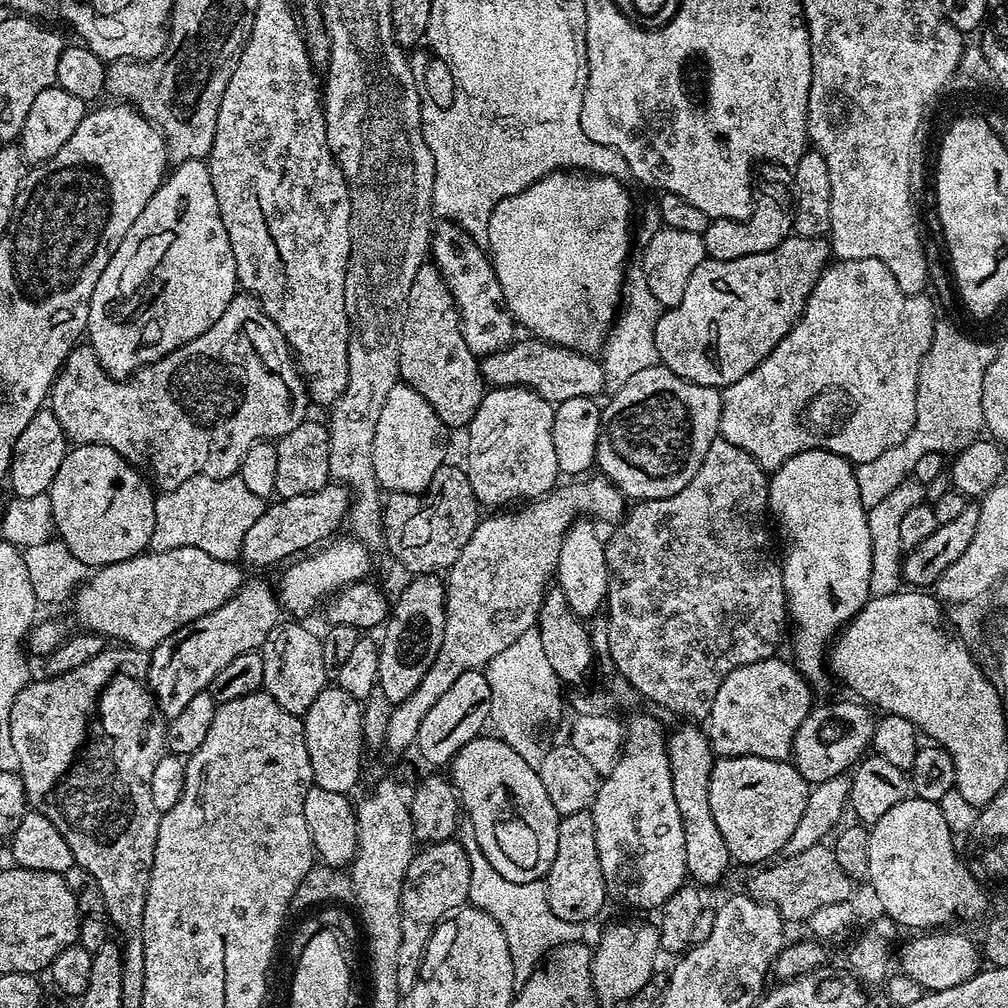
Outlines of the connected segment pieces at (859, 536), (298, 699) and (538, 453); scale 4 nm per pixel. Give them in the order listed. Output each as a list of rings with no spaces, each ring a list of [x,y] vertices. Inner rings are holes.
[[[821,448],[802,450],[790,458],[786,458],[786,462],[782,462],[782,466],[771,473],[768,481],[768,507],[774,513],[775,519],[776,516],[780,519],[780,524],[784,527],[784,540],[788,543],[784,548],[784,556],[782,552],[784,593],[788,599],[788,614],[791,627],[796,627],[792,632],[792,656],[790,655],[790,660],[791,663],[796,665],[797,670],[804,675],[804,679],[808,681],[809,685],[813,689],[819,690],[827,682],[828,678],[830,680],[830,668],[826,663],[830,656],[830,645],[835,641],[844,625],[849,624],[862,610],[864,603],[870,599],[870,566],[872,565],[870,526],[868,525],[868,513],[864,507],[862,498],[859,497],[856,468],[852,461],[842,458],[830,450],[822,450]]]
[[[288,618],[266,634],[266,642],[258,650],[262,654],[263,691],[269,692],[282,710],[290,710],[290,714],[303,717],[330,680],[326,662],[322,662],[321,637],[315,636],[304,622]]]
[[[489,387],[484,393],[484,400],[478,406],[478,410],[474,414],[474,418],[468,423],[466,435],[468,435],[468,464],[466,463],[466,471],[470,478],[470,486],[474,486],[474,494],[480,505],[488,510],[496,510],[499,504],[512,504],[515,500],[527,501],[529,498],[540,498],[557,487],[558,480],[556,476],[561,475],[558,466],[558,453],[554,451],[554,414],[556,413],[554,405],[546,402],[546,398],[542,398],[538,394],[534,394],[532,388],[493,388]]]

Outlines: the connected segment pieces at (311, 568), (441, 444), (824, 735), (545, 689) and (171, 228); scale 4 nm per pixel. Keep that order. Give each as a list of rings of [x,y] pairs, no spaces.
[[[355,538],[340,539],[333,539],[315,550],[293,559],[287,565],[289,568],[281,574],[280,584],[278,583],[278,599],[285,613],[296,618],[304,618],[307,612],[314,611],[316,606],[318,608],[321,602],[332,593],[340,591],[347,584],[354,584],[357,580],[365,579],[369,575],[369,549]]]
[[[397,382],[382,406],[374,432],[374,472],[381,489],[422,494],[447,459],[446,435],[444,424],[433,407],[408,384]]]
[[[856,698],[848,699],[852,700],[813,707],[794,734],[790,763],[809,786],[845,775],[869,751],[877,717],[869,705]]]
[[[535,632],[522,634],[518,642],[506,646],[502,654],[494,654],[494,658],[483,669],[486,682],[490,682],[490,714],[488,719],[495,735],[510,746],[517,754],[522,754],[526,762],[538,766],[542,758],[546,758],[550,740],[540,736],[540,731],[547,724],[552,724],[566,708],[566,696],[560,693],[562,681],[554,674],[554,666],[546,659],[542,651],[542,640]]]
[[[191,160],[175,165],[165,175],[164,182],[160,189],[146,202],[146,210],[138,214],[138,222],[130,226],[126,238],[114,250],[106,270],[102,270],[102,278],[94,286],[94,294],[90,298],[90,314],[88,315],[88,327],[86,329],[87,343],[94,350],[98,362],[115,380],[127,380],[132,373],[137,372],[139,368],[144,368],[147,364],[154,363],[155,360],[161,360],[166,354],[170,354],[175,348],[181,348],[186,342],[198,338],[218,318],[222,318],[222,310],[230,306],[230,302],[238,295],[238,281],[236,278],[236,263],[234,262],[234,250],[230,250],[230,238],[226,234],[226,226],[222,226],[222,214],[218,210],[218,198],[214,198],[214,186],[210,182],[210,170],[204,160]]]

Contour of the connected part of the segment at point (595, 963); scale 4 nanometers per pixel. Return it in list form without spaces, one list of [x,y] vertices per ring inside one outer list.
[[[622,922],[610,927],[595,945],[592,964],[592,987],[601,1002],[625,1003],[655,975],[656,960],[660,955],[660,930],[646,922]]]

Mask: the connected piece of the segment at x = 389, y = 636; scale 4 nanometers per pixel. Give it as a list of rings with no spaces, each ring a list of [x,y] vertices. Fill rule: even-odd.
[[[420,574],[405,586],[400,597],[395,597],[390,608],[390,615],[383,625],[384,637],[379,637],[380,661],[378,662],[378,687],[393,706],[403,702],[414,690],[418,690],[418,682],[422,682],[422,674],[430,670],[434,658],[438,654],[438,646],[442,646],[442,630],[444,629],[444,605],[446,588],[440,584],[435,575]]]

